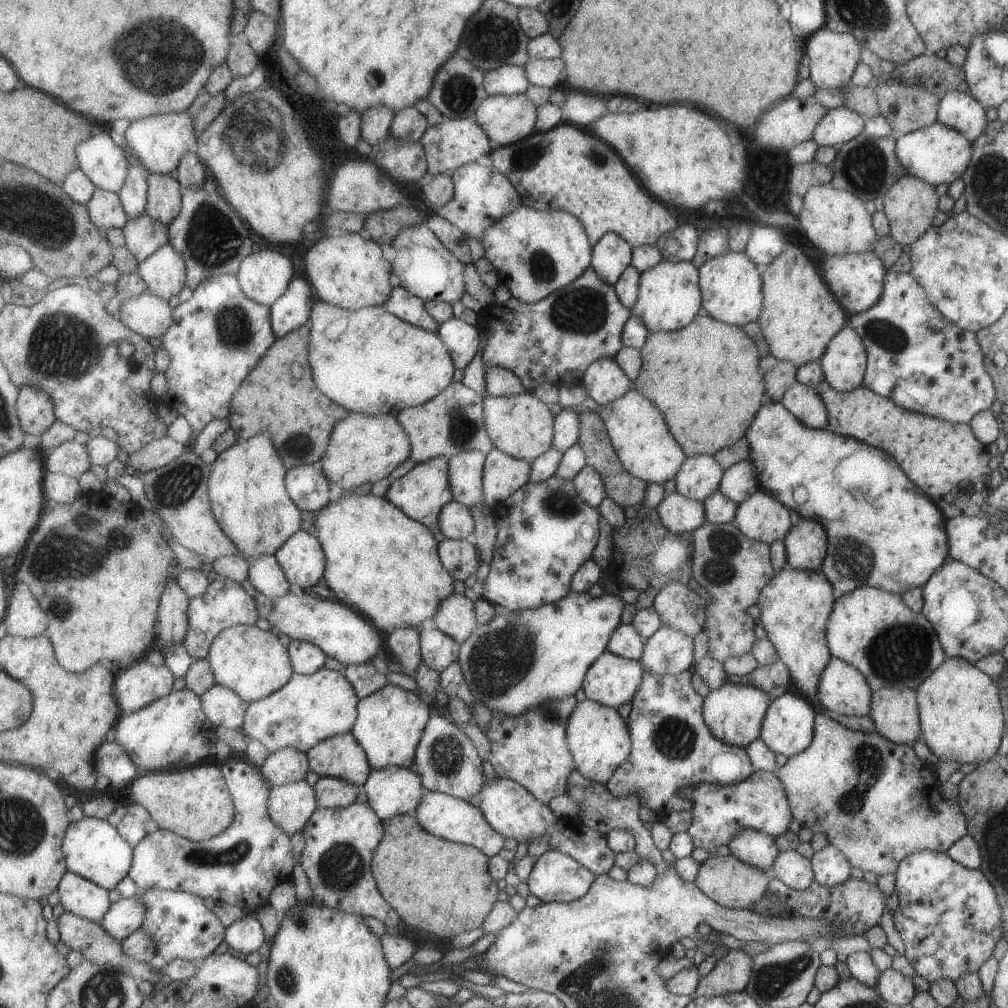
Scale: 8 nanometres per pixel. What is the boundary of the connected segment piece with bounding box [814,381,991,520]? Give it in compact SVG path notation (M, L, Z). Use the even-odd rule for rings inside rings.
M821 381L814 387L814 390L825 404L825 409L829 414L830 432L856 439L858 442L891 454L893 460L899 464L899 468L905 472L905 476L923 490L923 494L939 508L945 520L962 515L981 516L981 504L985 502L985 496L990 490L991 471L987 466L990 455L986 446L973 436L968 424L946 422L941 418L901 409L892 401L874 394L861 385L850 392L838 392L827 382Z

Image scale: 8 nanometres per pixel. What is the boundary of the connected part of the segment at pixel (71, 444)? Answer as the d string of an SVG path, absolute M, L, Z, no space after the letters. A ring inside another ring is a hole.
M68 441L53 453L45 456L46 471L62 473L74 478L81 478L91 470L92 459L88 446L78 441Z

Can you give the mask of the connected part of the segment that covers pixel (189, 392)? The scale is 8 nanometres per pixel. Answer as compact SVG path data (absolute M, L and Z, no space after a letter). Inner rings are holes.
M237 275L205 280L192 293L189 300L175 306L173 324L163 336L162 346L171 354L171 366L164 373L169 402L192 429L201 433L213 420L233 419L232 402L236 393L278 337L272 326L271 307L248 298Z

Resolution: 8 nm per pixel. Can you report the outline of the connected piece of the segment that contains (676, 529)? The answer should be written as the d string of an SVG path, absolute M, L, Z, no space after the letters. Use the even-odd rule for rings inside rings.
M676 491L663 496L655 510L661 525L671 533L691 533L706 522L702 502L683 498Z

